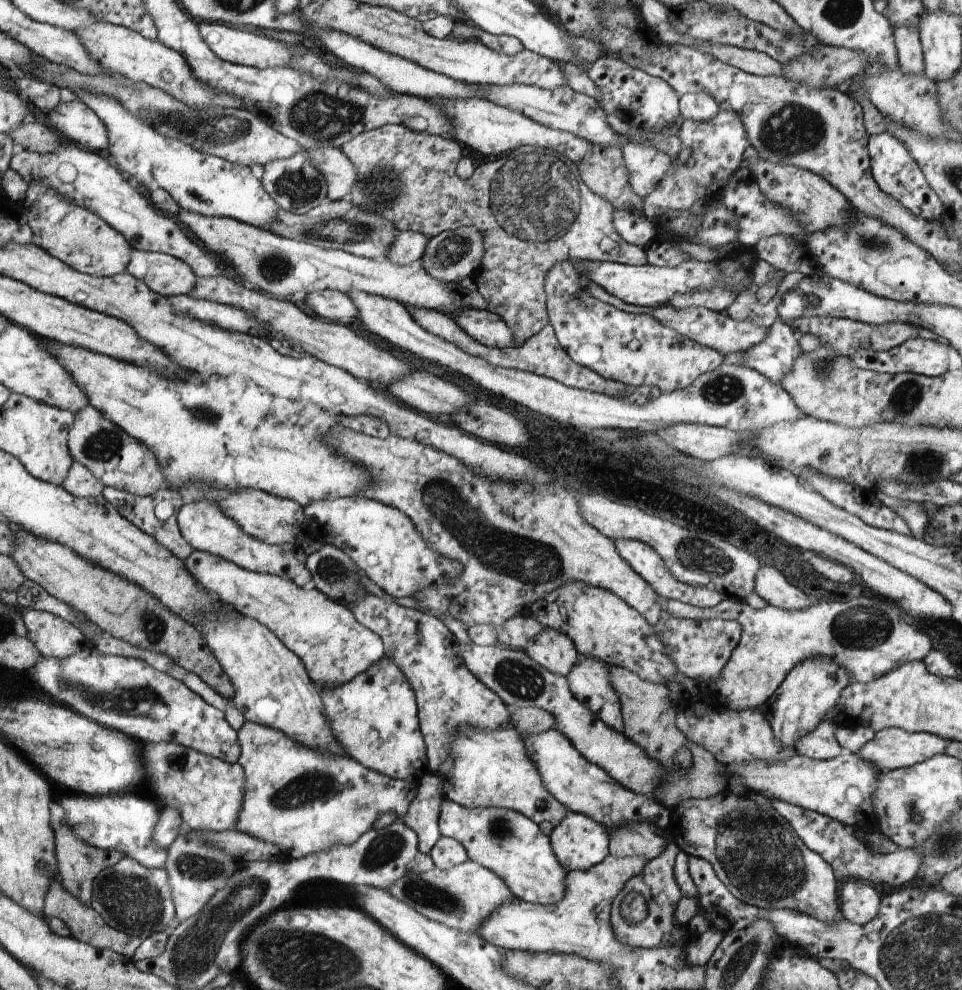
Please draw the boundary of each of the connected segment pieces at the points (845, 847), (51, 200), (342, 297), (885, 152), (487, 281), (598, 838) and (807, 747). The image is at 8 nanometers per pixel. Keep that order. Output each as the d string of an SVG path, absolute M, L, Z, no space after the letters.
M770 799L770 804L790 823L804 844L819 854L832 868L838 880L863 880L868 884L881 884L882 887L898 888L902 884L911 884L922 866L922 856L912 849L899 848L892 854L873 851L858 840L841 822L796 805Z
M30 182L21 209L32 229L32 242L58 260L71 265L72 269L99 277L111 277L127 270L134 249L123 233L112 228L96 213L68 202L62 194L44 182Z
M332 289L311 291L305 297L305 302L322 320L350 322L350 318L356 320L358 316L355 302L352 302L346 293L340 291Z
M891 133L869 136L867 150L869 152L870 172L874 182L882 192L892 196L902 206L905 206L909 212L913 212L920 218L934 220L943 215L945 210L940 197L929 186L918 163L896 137L893 137Z
M401 124L384 125L362 132L343 144L342 149L358 170L358 182L350 192L350 200L360 210L376 212L386 220L392 219L398 232L419 232L429 239L463 226L476 228L482 234L485 238L483 262L472 276L477 291L486 300L487 310L503 317L512 329L512 347L522 346L526 339L548 324L550 317L544 283L548 272L559 261L594 260L627 265L648 263L646 248L630 244L616 234L616 228L612 226L612 204L596 196L584 184L576 163L558 152L526 145L511 150L506 156L480 164L470 178L463 180L456 172L462 158L462 146L449 136L414 132Z
M569 811L566 818L553 827L550 839L556 860L559 860L560 864L568 869L568 872L590 870L606 859L610 851L610 831L604 828L599 821L592 820L591 816L584 816L584 814L574 811Z
M823 720L816 730L812 730L810 734L806 734L804 738L800 738L794 746L800 755L809 756L816 760L832 760L840 753L844 752L834 732L838 726L833 721Z

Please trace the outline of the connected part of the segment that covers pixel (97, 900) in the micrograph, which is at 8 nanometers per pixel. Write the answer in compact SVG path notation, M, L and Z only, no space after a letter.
M124 856L118 864L100 872L94 883L95 890L89 905L99 912L112 928L128 933L128 936L137 936L143 941L154 932L165 931L176 917L175 901L172 900L175 891L168 882L168 873L165 868L148 868L139 861Z

